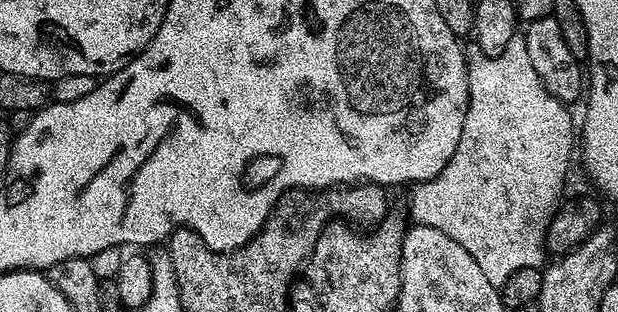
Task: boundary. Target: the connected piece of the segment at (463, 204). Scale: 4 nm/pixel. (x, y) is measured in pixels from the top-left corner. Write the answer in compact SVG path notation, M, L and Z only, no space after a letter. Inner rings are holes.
M525 33L514 34L512 40L508 40L508 45L504 47L504 52L496 56L471 53L466 63L466 75L468 76L468 108L464 116L464 128L460 132L460 144L456 144L456 152L452 152L448 164L444 164L444 168L435 178L417 183L411 189L414 191L410 194L409 221L420 226L436 228L439 232L444 232L444 236L452 236L452 240L456 240L456 244L460 244L460 248L464 248L464 252L468 252L468 256L472 256L472 260L480 264L484 276L488 276L488 280L492 280L492 284L500 288L508 280L508 276L512 276L512 272L520 268L541 267L547 261L548 251L544 245L546 228L550 225L550 219L554 217L555 209L563 197L562 189L566 186L566 173L570 170L570 153L573 150L575 153L576 150L576 118L574 122L573 116L570 115L571 107L565 102L556 100L556 96L552 96L548 88L544 88L540 76L536 76L536 68L532 68L532 60L528 57Z

